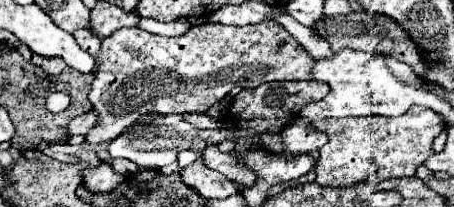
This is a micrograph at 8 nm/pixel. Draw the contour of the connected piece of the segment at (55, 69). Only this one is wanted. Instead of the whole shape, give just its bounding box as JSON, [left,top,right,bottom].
[17,45,67,75]

